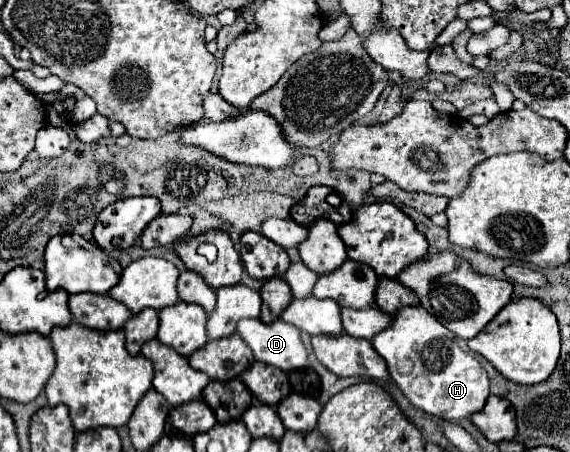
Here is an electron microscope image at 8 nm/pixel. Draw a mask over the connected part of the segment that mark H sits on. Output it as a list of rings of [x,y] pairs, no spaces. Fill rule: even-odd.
[[[403,308],[395,314],[393,326],[377,334],[371,344],[387,362],[395,384],[419,410],[445,420],[465,420],[483,410],[489,398],[489,378],[483,366],[469,352],[463,352],[455,334],[425,308]]]

